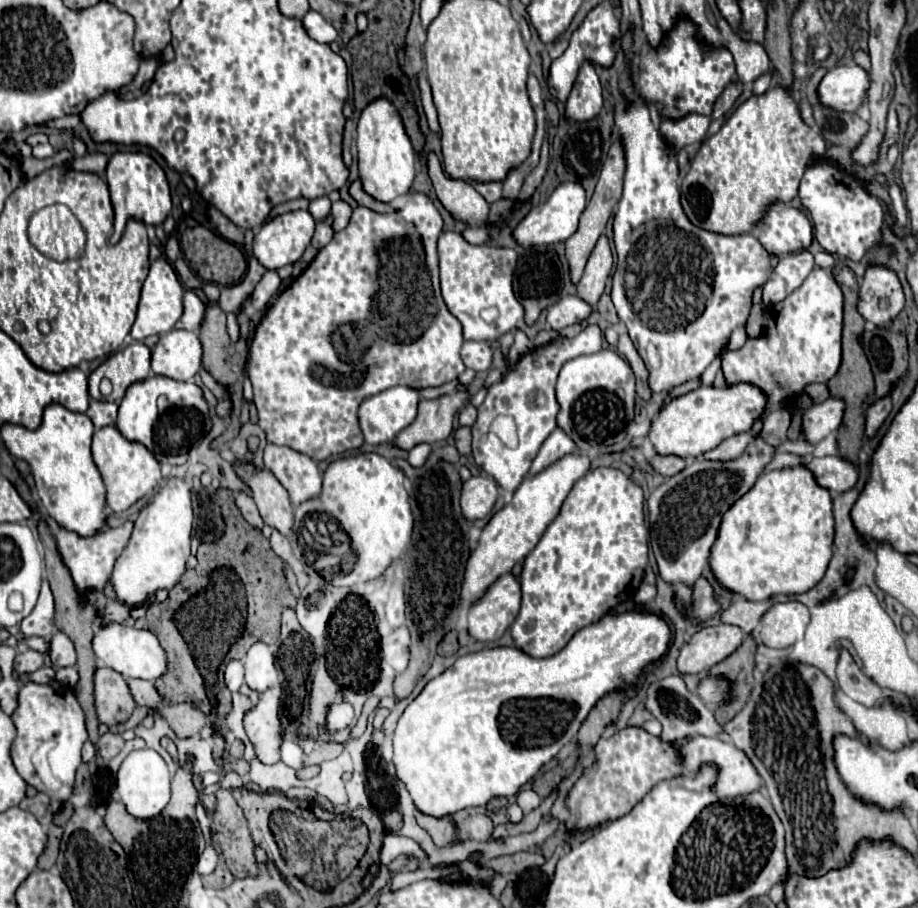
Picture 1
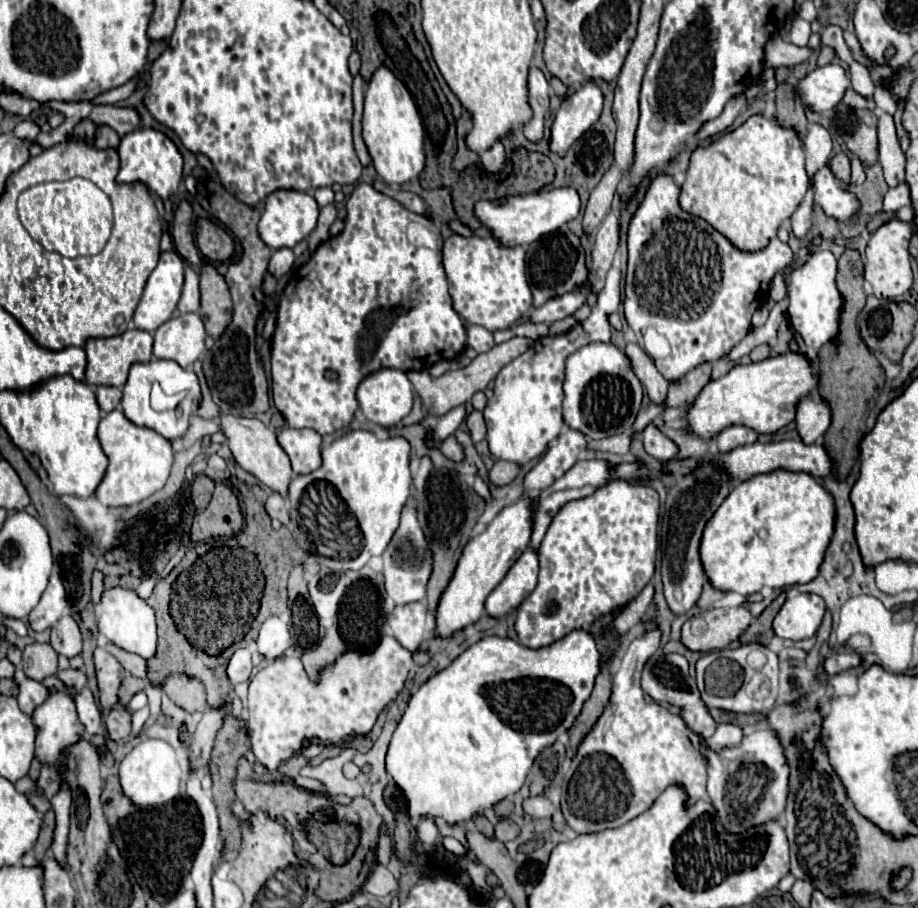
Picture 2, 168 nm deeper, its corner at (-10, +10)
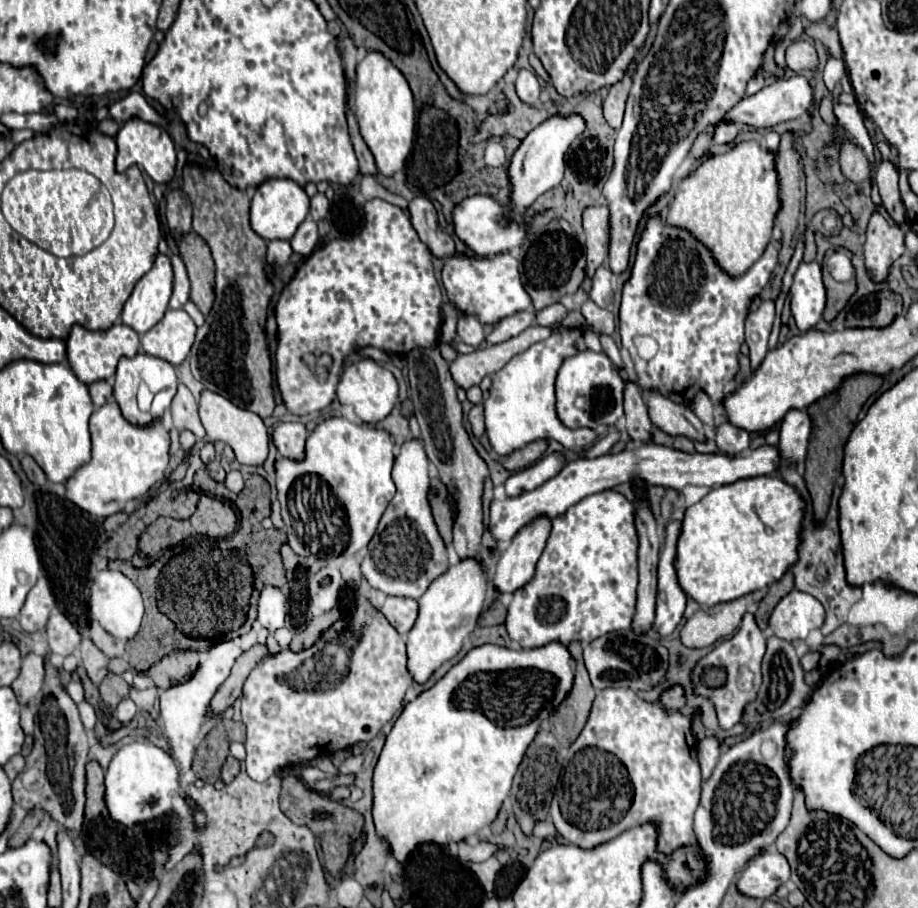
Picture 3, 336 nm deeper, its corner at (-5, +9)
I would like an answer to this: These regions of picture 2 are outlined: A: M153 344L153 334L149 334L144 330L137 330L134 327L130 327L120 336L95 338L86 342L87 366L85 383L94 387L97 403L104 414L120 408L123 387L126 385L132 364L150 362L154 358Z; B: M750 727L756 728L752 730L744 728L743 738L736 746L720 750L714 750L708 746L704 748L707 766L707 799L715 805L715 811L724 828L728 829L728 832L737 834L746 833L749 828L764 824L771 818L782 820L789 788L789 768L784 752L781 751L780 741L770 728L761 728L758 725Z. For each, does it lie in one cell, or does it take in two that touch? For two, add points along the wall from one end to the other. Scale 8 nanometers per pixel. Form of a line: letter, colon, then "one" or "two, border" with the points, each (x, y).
A: two, border (94, 388), (97, 385), (112, 385), (122, 389)
B: one

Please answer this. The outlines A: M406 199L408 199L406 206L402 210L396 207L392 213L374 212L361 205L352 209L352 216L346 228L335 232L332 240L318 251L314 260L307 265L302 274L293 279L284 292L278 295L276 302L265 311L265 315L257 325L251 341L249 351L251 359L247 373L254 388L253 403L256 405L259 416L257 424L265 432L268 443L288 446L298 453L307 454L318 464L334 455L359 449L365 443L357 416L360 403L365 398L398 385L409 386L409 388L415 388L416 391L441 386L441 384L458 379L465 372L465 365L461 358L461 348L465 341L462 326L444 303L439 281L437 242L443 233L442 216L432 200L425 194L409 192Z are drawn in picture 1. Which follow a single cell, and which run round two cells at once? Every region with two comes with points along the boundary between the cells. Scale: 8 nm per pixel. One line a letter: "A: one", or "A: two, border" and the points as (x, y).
A: one

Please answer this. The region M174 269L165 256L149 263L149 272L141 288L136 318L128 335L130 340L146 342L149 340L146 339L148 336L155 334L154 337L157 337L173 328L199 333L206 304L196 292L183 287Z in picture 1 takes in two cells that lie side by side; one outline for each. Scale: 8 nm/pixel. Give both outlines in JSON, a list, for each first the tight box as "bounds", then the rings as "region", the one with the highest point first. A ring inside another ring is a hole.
[{"bounds":[128,256,186,342],"region":[[[165,256],[149,263],[149,272],[141,288],[136,318],[128,335],[130,340],[146,342],[149,340],[146,338],[152,334],[157,337],[175,328],[176,321],[182,316],[182,298],[186,288],[181,284],[174,269]]]},{"bounds":[175,289,206,333],"region":[[[185,289],[182,298],[182,307],[182,316],[176,321],[175,328],[199,333],[202,320],[204,320],[206,304],[200,300],[196,292]]]}]

